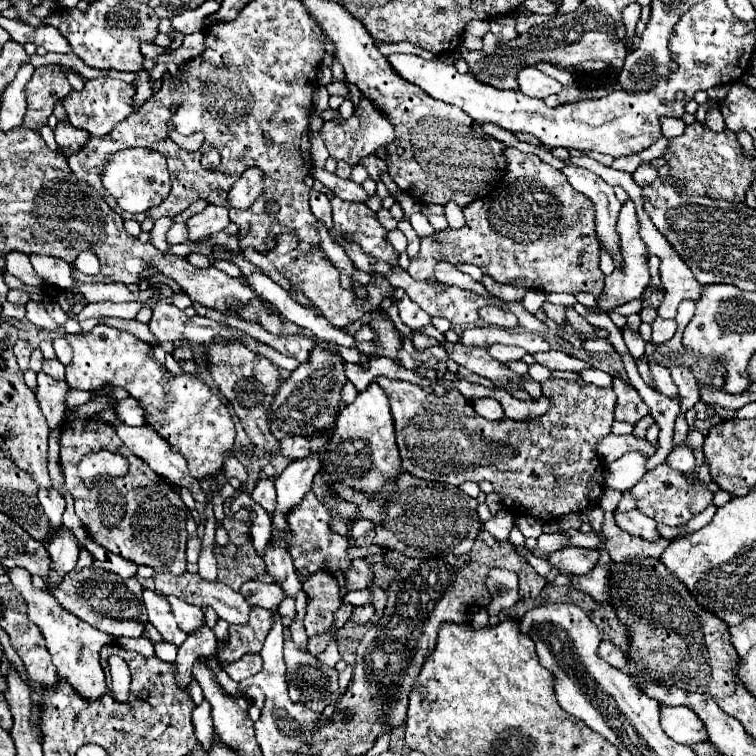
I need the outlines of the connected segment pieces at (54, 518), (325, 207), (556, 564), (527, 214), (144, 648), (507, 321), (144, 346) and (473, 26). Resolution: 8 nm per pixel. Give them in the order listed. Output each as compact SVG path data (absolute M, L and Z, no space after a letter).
M51 486L51 488L39 488L37 496L39 496L39 502L41 502L45 514L51 520L53 530L57 530L61 526L61 514L65 510L65 498L63 498L63 494L57 488Z
M311 190L311 212L313 216L331 232L333 230L333 216L331 216L331 202L325 194Z
M563 548L559 552L549 554L545 560L551 562L553 568L557 568L563 574L581 576L595 568L595 564L599 562L599 552L587 548Z
M505 148L507 156L507 172L503 182L485 198L471 202L463 208L465 226L461 230L445 230L437 232L437 238L423 238L421 250L415 260L411 260L407 272L415 280L427 280L433 276L433 268L439 260L449 260L453 266L459 262L475 264L483 270L483 274L493 280L507 282L523 282L531 290L543 292L591 292L601 296L605 274L599 270L599 240L595 236L595 216L593 202L581 192L575 192L573 186L549 164L543 164L535 154L523 154L515 148Z
M140 636L139 638L119 637L116 639L118 645L125 650L138 652L146 658L155 655L155 650L152 642L144 636Z
M485 306L485 308L479 310L479 314L481 314L481 320L485 320L491 326L499 326L499 328L505 328L505 330L519 326L517 318L511 312L497 308L497 306Z
M105 324L95 326L91 332L67 334L65 338L73 348L73 360L65 374L65 382L71 388L125 388L129 396L141 402L145 410L145 426L151 426L173 450L183 454L193 478L215 476L221 470L225 454L231 452L235 444L235 426L225 402L209 390L203 380L191 374L173 378L157 364L151 344Z
M473 20L465 26L465 32L475 36L485 36L489 32L489 20Z

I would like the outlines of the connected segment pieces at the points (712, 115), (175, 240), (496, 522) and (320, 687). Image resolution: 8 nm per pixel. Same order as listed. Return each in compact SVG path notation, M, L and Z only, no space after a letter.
M713 106L713 108L707 112L705 124L707 124L713 132L723 132L723 130L725 130L725 120L723 120L723 114L721 114L719 106Z
M183 222L173 224L173 226L169 228L169 232L167 232L167 242L169 242L169 246L189 242L189 240L187 240L187 236L185 236L185 232L187 232L187 230L185 230L185 224L183 224Z
M501 510L497 516L493 516L491 520L487 520L483 524L483 528L487 532L491 532L493 538L497 540L507 540L509 538L509 532L513 528L513 516L507 512L507 510Z
M293 640L285 642L285 680L293 702L301 702L315 712L323 712L339 698L339 672L319 662L309 652L295 648Z

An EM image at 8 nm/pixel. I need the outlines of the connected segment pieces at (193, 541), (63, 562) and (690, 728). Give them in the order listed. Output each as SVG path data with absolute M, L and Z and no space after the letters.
M189 538L187 540L187 562L197 562L201 552L201 540L199 538Z
M61 526L57 530L57 536L53 536L53 540L47 544L47 552L53 564L53 572L49 574L47 584L59 584L75 568L79 550L79 540L65 526Z
M661 704L661 728L669 738L679 744L699 744L709 740L707 732L697 716L685 706L663 706Z

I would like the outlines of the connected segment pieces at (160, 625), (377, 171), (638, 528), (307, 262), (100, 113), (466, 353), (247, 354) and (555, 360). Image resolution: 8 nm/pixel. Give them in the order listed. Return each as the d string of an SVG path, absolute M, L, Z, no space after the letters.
M145 588L143 590L143 602L147 606L149 622L161 632L165 642L171 642L171 644L175 644L179 648L185 642L187 634L181 628L177 628L177 622L173 620L173 612L169 608L167 598L159 596L157 592L153 592L149 588Z
M367 156L365 160L361 160L361 164L369 170L369 178L371 178L371 180L379 180L381 172L387 170L385 160L381 160L381 158L377 158L377 156Z
M637 508L629 510L629 512L615 512L615 522L619 528L629 532L631 536L641 536L649 542L659 538L657 530L655 530L655 520L637 512Z
M283 234L277 238L277 246L267 252L267 258L277 266L277 270L291 280L291 284L299 286L303 290L303 294L321 310L321 314L337 328L345 328L347 324L351 324L353 320L361 318L365 312L371 312L373 308L377 308L381 304L381 300L385 296L389 296L393 292L393 286L387 282L387 278L373 274L375 282L367 286L367 300L359 302L353 294L353 290L343 290L339 284L339 270L333 266L333 262L329 262L325 258L325 252L321 248L315 248L311 252L301 252L297 248L297 236L293 234Z
M97 78L97 80L85 82L85 88L81 92L73 90L63 100L63 108L67 112L69 122L75 128L85 130L91 136L105 136L115 128L115 124L119 124L121 120L125 120L133 112L133 96L135 96L135 88L131 84L127 84L123 80Z
M441 340L439 344L447 350L449 358L455 360L459 366L463 366L479 376L485 376L497 384L507 384L507 378L513 378L513 382L521 386L521 376L513 374L507 366L503 366L495 358L491 358L491 354L485 348L461 348L461 342L453 344L447 340Z
M239 342L231 344L209 344L205 346L209 354L209 364L207 370L211 372L213 380L219 386L219 392L223 394L225 400L233 406L237 418L241 420L249 440L253 446L261 450L269 450L269 454L281 455L280 442L269 432L269 422L267 422L267 412L273 404L273 396L279 388L279 372L277 368L263 356L253 354L249 348L245 348Z
M549 350L549 352L535 352L531 354L535 358L535 362L539 362L541 366L549 368L549 370L571 370L571 372L581 372L585 368L589 368L589 364L585 364L579 358L573 358L565 352L559 350Z

